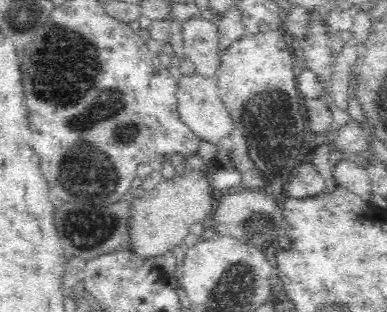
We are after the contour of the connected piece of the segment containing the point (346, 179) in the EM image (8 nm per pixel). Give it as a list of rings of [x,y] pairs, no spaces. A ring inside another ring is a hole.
[[[340,161],[332,168],[336,186],[344,187],[366,201],[371,201],[371,184],[364,167],[352,161]]]

